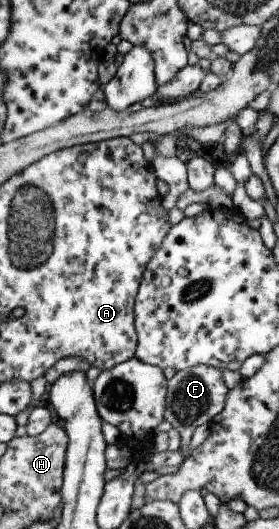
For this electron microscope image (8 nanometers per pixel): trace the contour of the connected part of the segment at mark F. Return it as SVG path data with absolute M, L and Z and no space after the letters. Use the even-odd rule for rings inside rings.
M198 364L175 371L175 374L166 382L163 418L179 433L179 448L183 449L189 444L191 434L197 426L208 423L213 416L221 412L227 391L221 379L221 370L213 366Z

